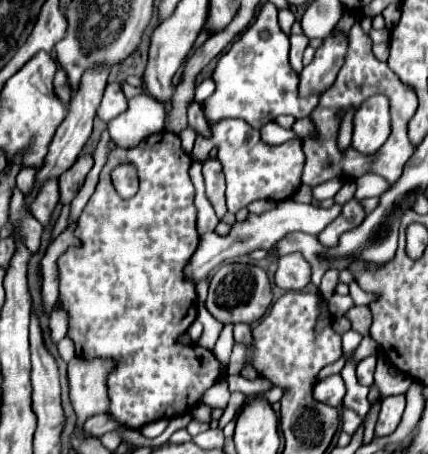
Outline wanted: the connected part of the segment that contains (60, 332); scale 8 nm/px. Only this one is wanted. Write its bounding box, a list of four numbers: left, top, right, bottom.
[50,312,68,342]

